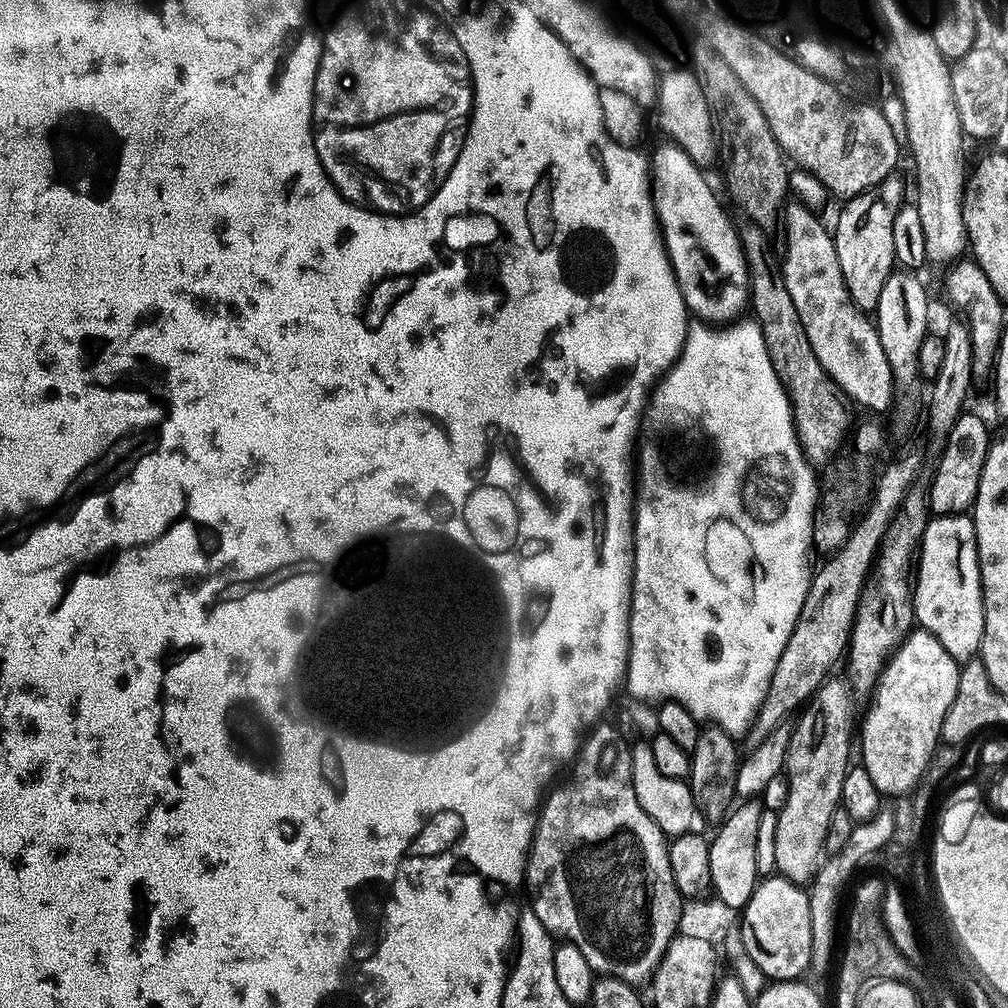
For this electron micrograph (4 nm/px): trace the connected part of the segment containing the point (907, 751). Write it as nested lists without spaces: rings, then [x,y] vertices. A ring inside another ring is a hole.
[[[923,630],[909,632],[908,639],[888,657],[880,682],[871,693],[872,705],[864,716],[864,725],[858,728],[858,756],[860,752],[864,759],[861,760],[862,767],[866,774],[870,774],[870,782],[874,782],[876,789],[885,797],[911,793],[923,778],[937,745],[941,743],[940,731],[946,710],[950,710],[950,702],[954,702],[954,694],[958,694],[960,669],[958,661],[942,650],[942,642]]]

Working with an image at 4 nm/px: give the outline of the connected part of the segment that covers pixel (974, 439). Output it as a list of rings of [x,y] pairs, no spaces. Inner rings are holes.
[[[968,410],[956,419],[944,444],[944,453],[938,457],[940,465],[932,476],[932,486],[926,490],[928,507],[936,516],[958,516],[971,509],[978,494],[982,466],[986,466],[989,443],[988,424],[982,417]]]

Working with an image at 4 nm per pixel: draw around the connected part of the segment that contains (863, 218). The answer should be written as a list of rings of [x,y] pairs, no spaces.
[[[899,175],[887,176],[875,188],[853,196],[843,205],[834,227],[834,239],[838,250],[838,266],[842,266],[842,278],[850,298],[865,310],[875,309],[889,276],[897,267],[894,254],[894,220],[905,207],[904,184]]]

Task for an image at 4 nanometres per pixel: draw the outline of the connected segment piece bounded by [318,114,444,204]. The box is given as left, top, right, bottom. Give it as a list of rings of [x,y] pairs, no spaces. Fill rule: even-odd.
[[[414,114],[414,116],[396,116],[396,120],[384,124],[365,124],[364,130],[324,130],[318,132],[318,158],[322,161],[335,162],[338,152],[346,152],[356,156],[366,166],[376,168],[380,174],[390,178],[388,182],[398,182],[408,188],[408,196],[412,202],[423,204],[432,197],[430,194],[430,152],[440,134],[444,122],[442,116],[436,114]],[[363,141],[372,144],[372,148],[364,148]]]

